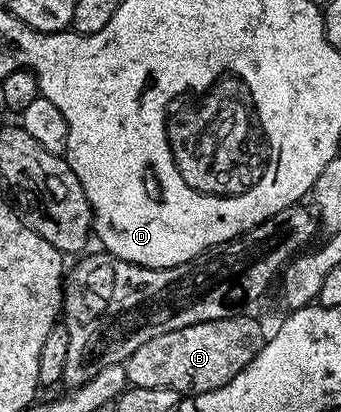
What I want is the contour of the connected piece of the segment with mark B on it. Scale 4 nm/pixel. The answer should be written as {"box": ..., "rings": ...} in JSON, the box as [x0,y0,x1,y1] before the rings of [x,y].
{"box":[125,312,265,396],"rings":[[[236,312],[229,318],[221,320],[205,320],[201,324],[189,324],[189,328],[177,328],[173,332],[165,332],[161,336],[153,336],[133,356],[129,356],[125,363],[127,368],[127,381],[137,388],[169,388],[180,396],[204,394],[221,388],[237,372],[241,372],[257,356],[263,346],[265,333],[259,327],[255,318],[250,318],[247,312]]]}

